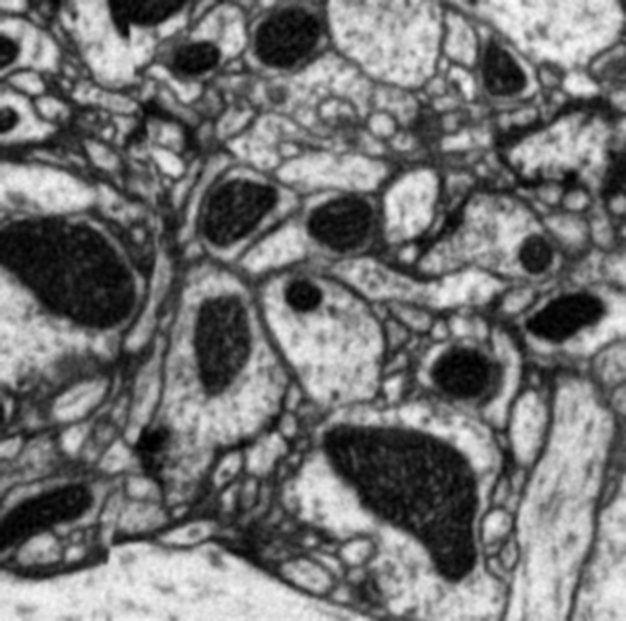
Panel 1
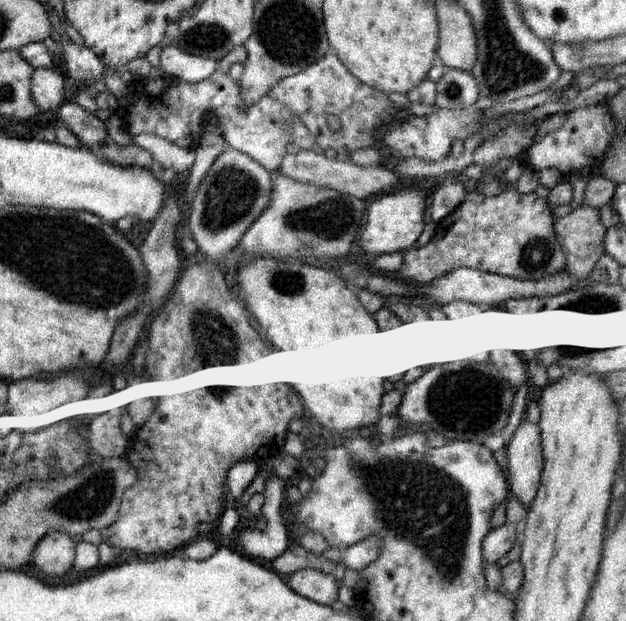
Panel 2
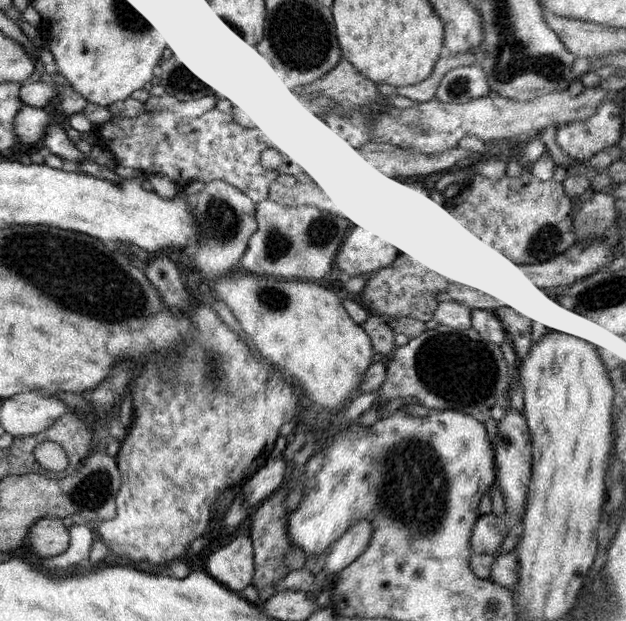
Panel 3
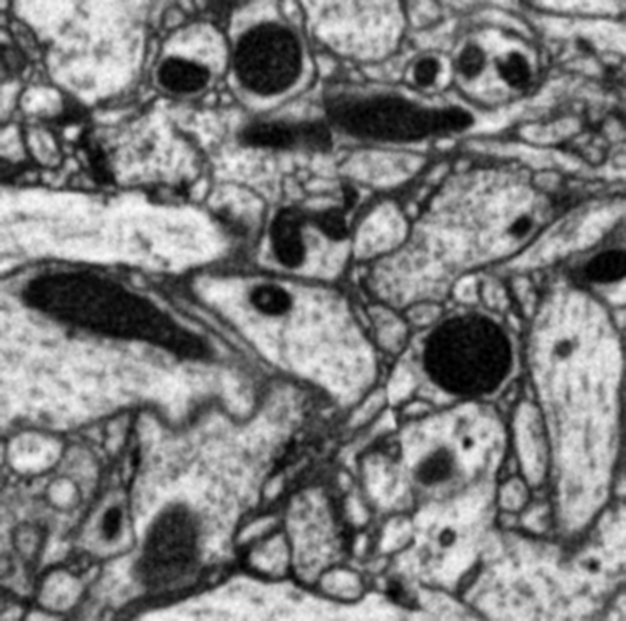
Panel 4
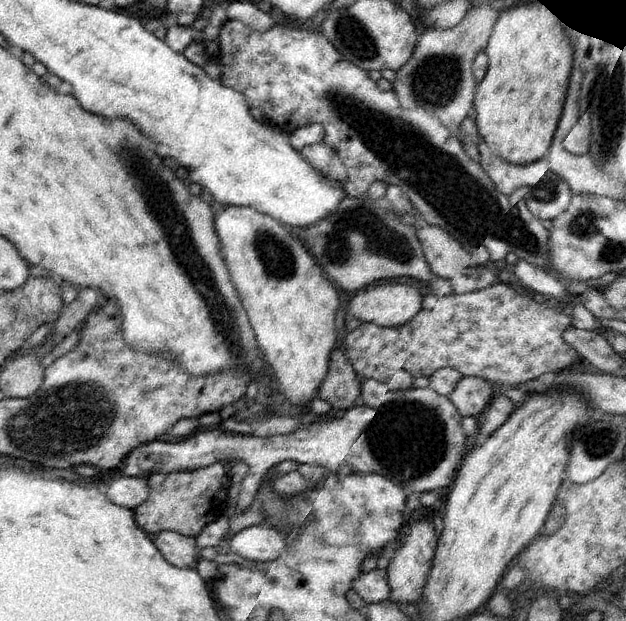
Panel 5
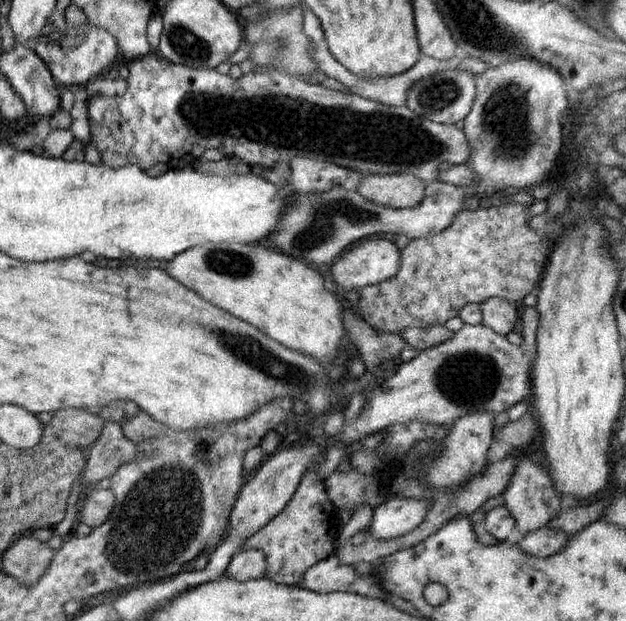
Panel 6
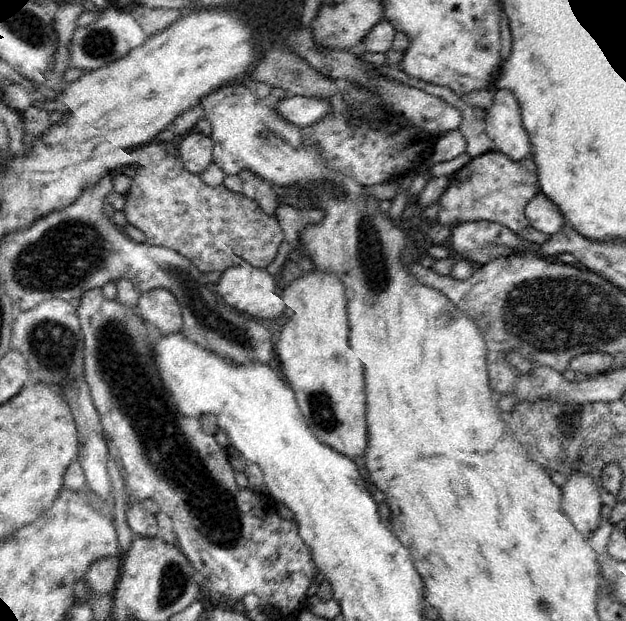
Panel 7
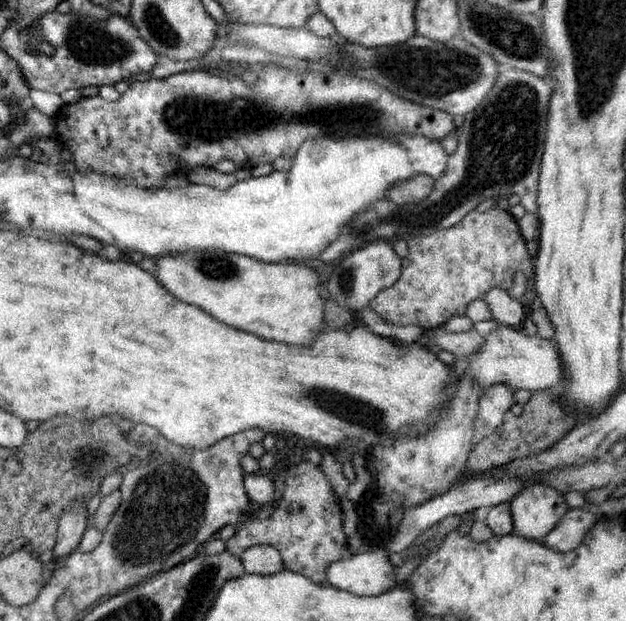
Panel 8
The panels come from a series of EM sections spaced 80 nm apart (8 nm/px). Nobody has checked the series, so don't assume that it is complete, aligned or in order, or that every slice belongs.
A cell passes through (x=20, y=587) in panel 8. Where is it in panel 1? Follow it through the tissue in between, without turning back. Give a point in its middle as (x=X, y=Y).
(x=41, y=550)

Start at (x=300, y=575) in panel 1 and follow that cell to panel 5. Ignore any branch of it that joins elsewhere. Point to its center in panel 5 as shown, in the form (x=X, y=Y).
(x=180, y=551)

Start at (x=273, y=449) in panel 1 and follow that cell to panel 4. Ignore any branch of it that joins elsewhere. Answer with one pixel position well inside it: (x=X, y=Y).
(x=270, y=558)

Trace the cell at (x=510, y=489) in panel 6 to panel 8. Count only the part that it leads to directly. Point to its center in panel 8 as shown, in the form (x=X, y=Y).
(x=537, y=510)

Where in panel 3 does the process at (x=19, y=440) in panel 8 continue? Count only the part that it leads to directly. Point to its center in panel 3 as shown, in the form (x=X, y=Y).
(x=24, y=415)

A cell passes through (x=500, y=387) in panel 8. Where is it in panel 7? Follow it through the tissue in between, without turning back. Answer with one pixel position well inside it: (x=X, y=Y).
(x=302, y=111)

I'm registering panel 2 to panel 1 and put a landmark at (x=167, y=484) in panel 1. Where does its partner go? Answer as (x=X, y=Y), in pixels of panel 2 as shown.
(x=179, y=492)

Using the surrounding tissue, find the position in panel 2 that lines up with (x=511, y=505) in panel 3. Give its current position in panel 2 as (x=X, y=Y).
(x=522, y=513)

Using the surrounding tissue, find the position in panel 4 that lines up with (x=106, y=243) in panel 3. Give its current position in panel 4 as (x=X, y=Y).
(x=112, y=269)

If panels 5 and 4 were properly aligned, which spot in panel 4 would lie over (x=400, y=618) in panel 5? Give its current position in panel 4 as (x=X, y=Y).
(x=556, y=506)

